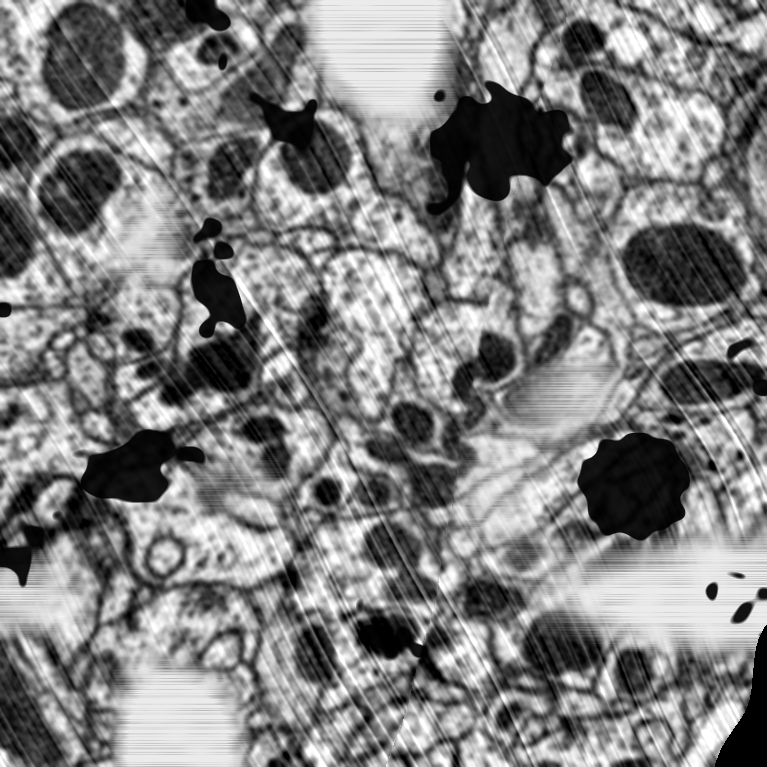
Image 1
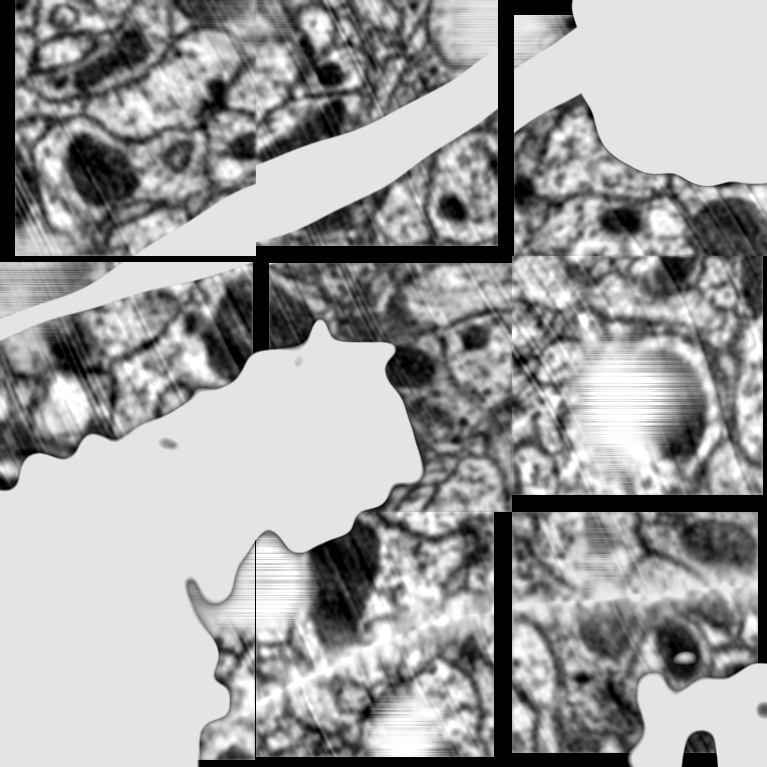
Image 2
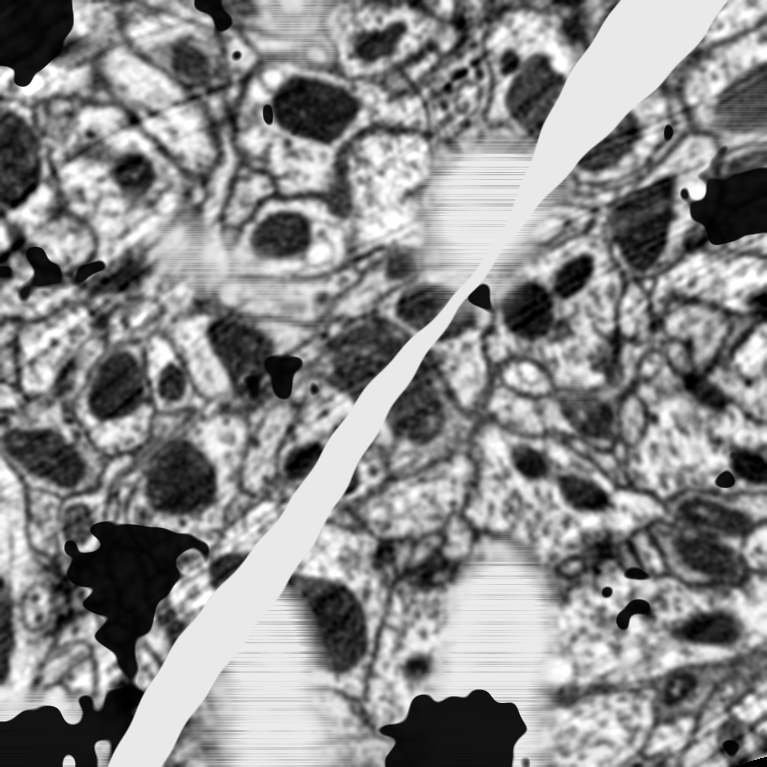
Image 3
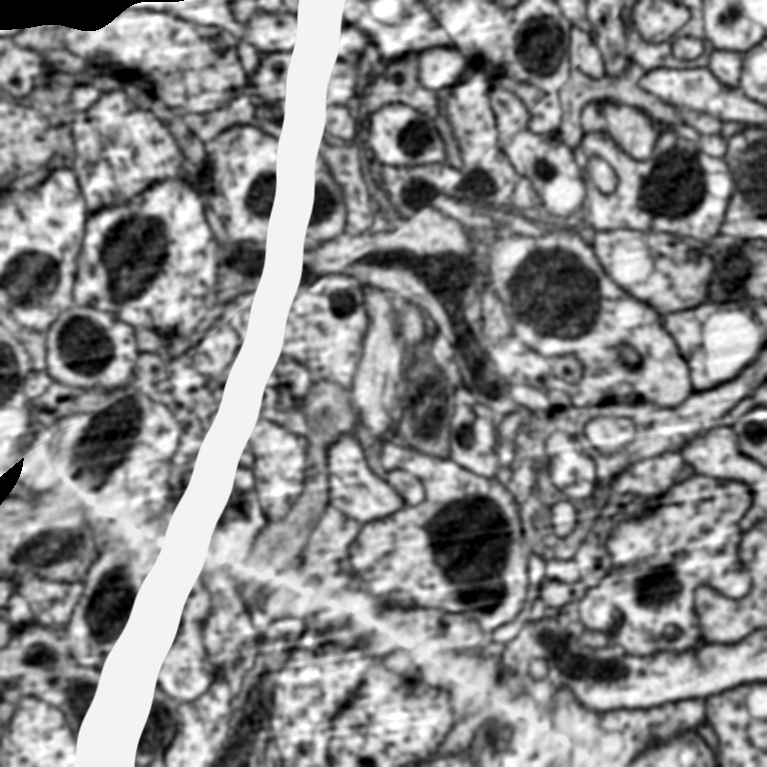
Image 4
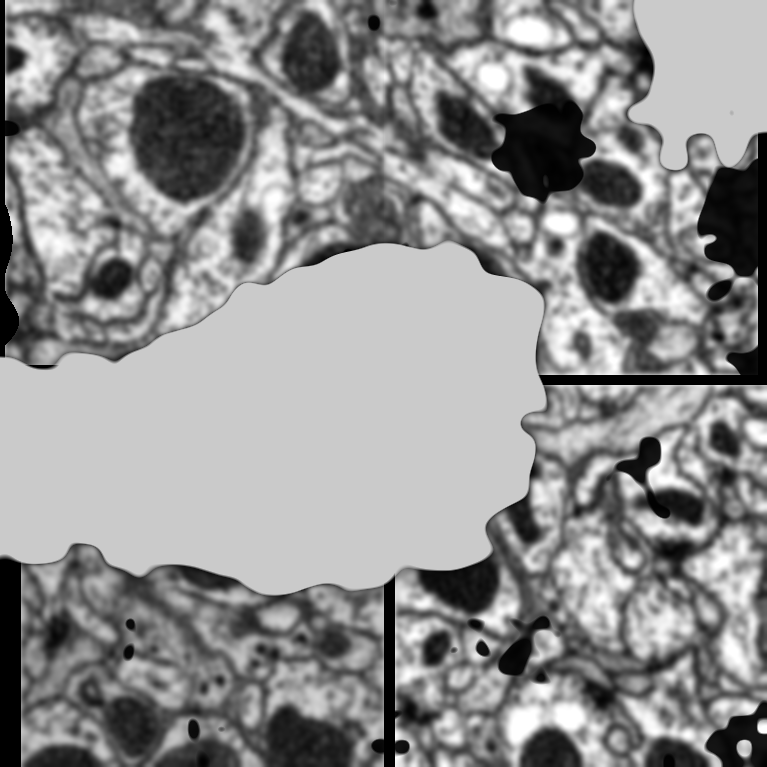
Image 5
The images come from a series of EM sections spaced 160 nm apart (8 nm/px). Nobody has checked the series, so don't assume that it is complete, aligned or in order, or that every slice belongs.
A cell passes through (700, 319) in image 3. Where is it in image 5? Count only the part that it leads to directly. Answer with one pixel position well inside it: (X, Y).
(492, 684)

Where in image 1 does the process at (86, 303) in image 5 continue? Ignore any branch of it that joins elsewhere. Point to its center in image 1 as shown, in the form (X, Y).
(574, 141)

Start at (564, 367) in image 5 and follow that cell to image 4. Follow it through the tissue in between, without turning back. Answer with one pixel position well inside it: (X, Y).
(559, 300)

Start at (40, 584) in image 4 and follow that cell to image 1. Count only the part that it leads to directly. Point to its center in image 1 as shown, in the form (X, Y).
(279, 82)

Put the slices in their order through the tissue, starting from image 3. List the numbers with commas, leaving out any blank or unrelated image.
3, 4, 2, 1, 5

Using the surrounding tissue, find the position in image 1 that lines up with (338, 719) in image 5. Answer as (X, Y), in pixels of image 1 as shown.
(100, 230)

